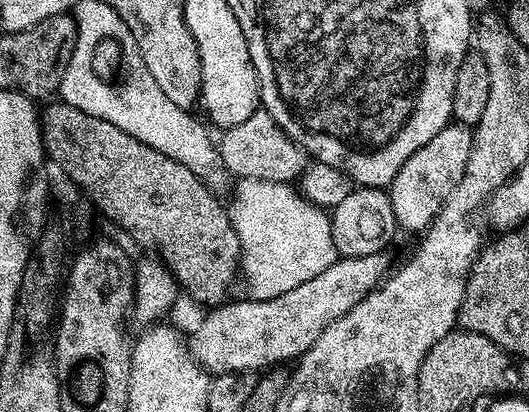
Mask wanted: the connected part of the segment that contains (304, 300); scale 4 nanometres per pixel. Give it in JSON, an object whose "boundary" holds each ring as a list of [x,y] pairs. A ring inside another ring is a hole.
{"boundary":[[[383,252],[368,256],[344,256],[317,274],[317,278],[309,278],[309,282],[301,282],[301,286],[277,298],[242,298],[236,304],[223,302],[212,307],[208,311],[211,313],[189,336],[191,355],[211,374],[255,372],[286,365],[286,360],[297,361],[335,319],[353,310],[383,284],[388,275],[385,257]]]}

